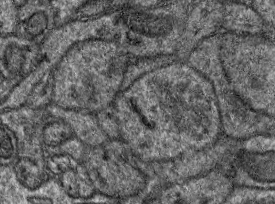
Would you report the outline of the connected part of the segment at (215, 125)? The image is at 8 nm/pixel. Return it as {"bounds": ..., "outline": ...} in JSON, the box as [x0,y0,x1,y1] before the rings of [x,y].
{"bounds":[113,62,222,162],"outline":[[[187,62],[150,71],[125,91],[120,91],[113,106],[120,139],[144,162],[162,162],[213,145],[222,135],[218,101],[212,83]]]}

